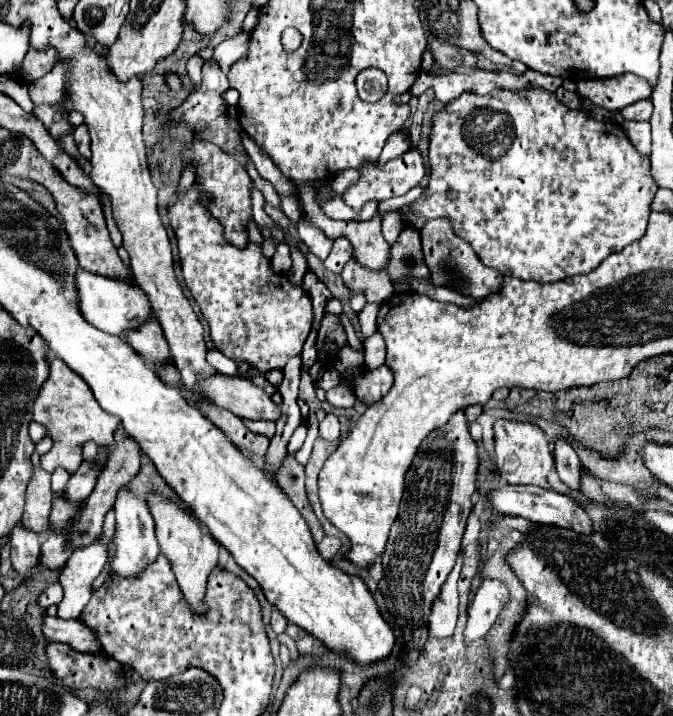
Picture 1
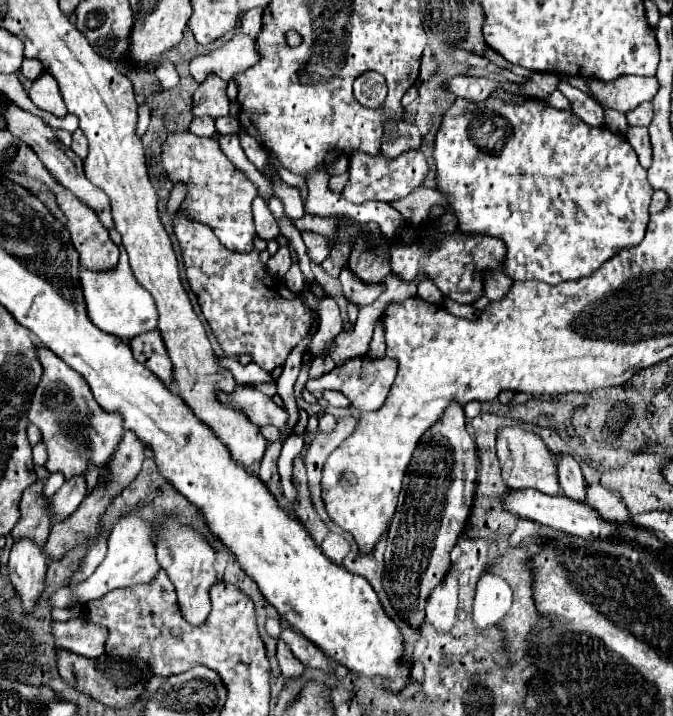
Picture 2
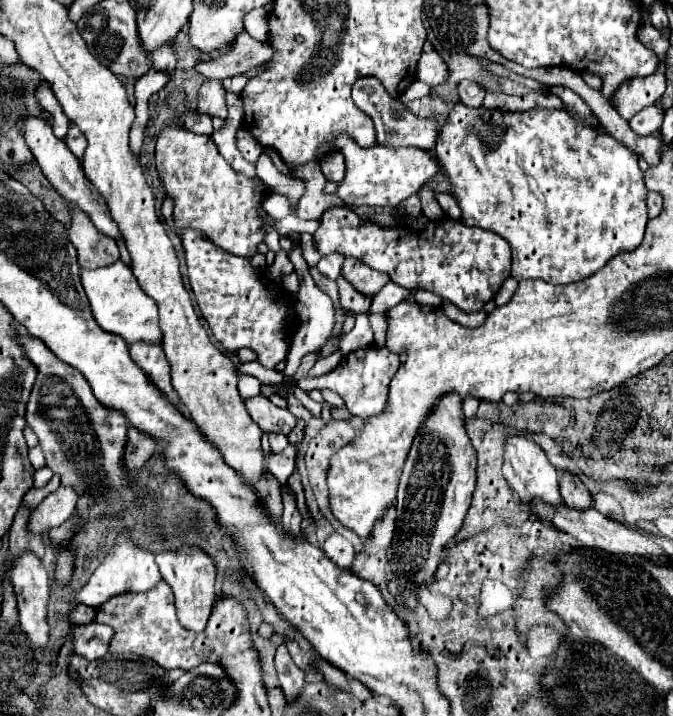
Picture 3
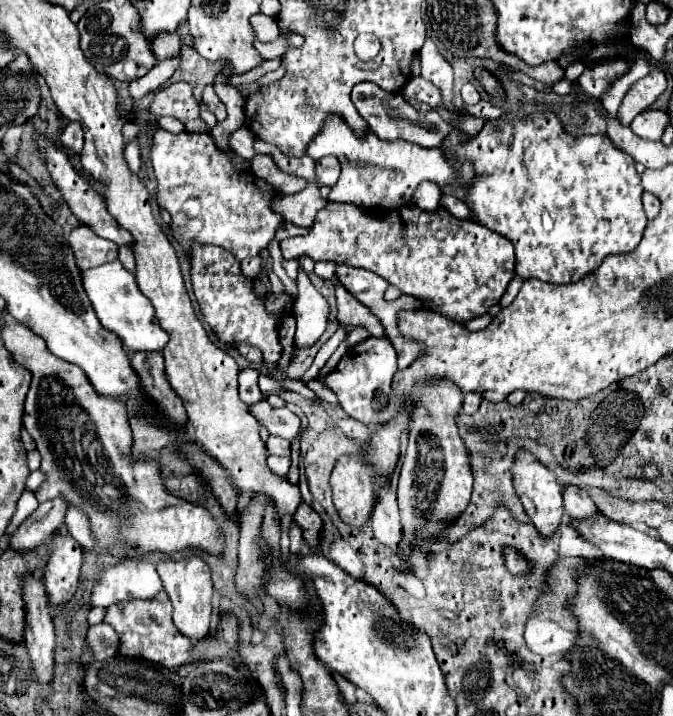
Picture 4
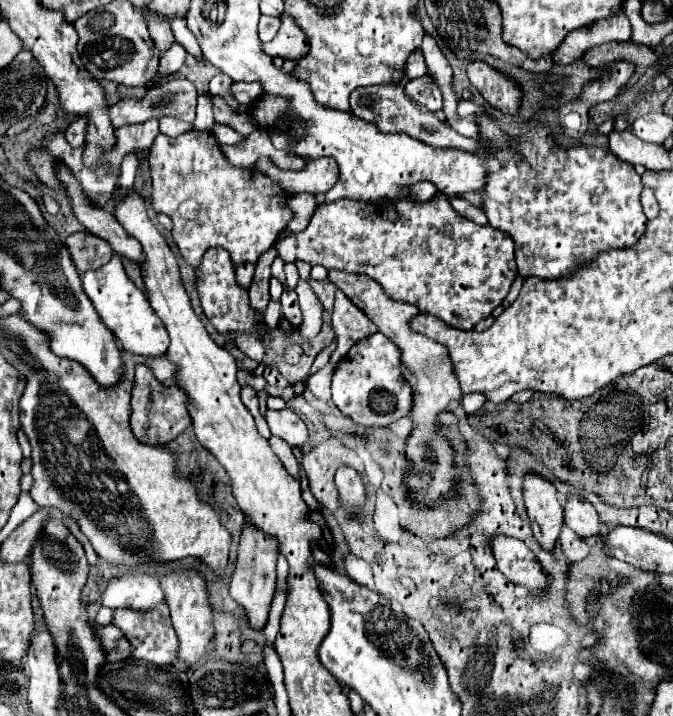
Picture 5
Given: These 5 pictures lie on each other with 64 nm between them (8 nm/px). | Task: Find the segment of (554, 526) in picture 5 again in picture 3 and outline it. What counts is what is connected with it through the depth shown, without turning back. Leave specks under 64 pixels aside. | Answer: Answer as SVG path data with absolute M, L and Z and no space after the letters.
M512 436L506 442L506 454L504 454L504 476L510 484L510 488L514 490L514 494L524 502L530 504L532 500L542 500L544 504L550 506L560 506L562 504L562 496L560 496L560 484L558 484L558 472L556 468L548 462L544 450L534 444L532 440L524 438L524 436Z

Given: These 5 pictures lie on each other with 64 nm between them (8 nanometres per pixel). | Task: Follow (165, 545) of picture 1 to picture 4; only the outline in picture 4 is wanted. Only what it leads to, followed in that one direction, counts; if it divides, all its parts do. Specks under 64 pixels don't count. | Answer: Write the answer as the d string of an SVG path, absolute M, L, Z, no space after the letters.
M192 556L188 560L180 562L160 562L158 564L158 574L162 580L164 590L170 596L170 602L174 606L174 626L184 634L186 638L192 640L192 644L204 640L210 632L212 626L212 580L210 580L210 568L204 564L202 558Z

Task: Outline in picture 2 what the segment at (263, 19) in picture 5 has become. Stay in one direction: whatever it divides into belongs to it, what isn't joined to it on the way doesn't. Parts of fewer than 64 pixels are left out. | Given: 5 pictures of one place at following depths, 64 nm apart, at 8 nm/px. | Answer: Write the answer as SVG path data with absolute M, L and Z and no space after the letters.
M252 8L248 10L242 20L240 20L240 28L242 32L246 32L248 36L252 38L258 38L260 30L262 30L262 16L264 16L264 10L262 8Z

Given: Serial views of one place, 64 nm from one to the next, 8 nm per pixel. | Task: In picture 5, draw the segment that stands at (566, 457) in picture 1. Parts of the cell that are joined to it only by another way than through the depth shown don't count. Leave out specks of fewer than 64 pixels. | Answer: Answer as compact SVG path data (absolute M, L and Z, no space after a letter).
M572 496L564 506L564 524L582 540L600 536L600 520L590 502L582 496Z

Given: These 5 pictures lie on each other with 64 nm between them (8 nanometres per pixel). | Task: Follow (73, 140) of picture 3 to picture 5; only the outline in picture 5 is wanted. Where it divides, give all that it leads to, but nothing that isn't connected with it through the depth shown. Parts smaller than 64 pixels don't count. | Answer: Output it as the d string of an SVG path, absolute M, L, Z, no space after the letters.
M76 118L68 128L66 128L66 140L72 142L72 146L82 146L86 140L86 128L88 128L88 118Z

